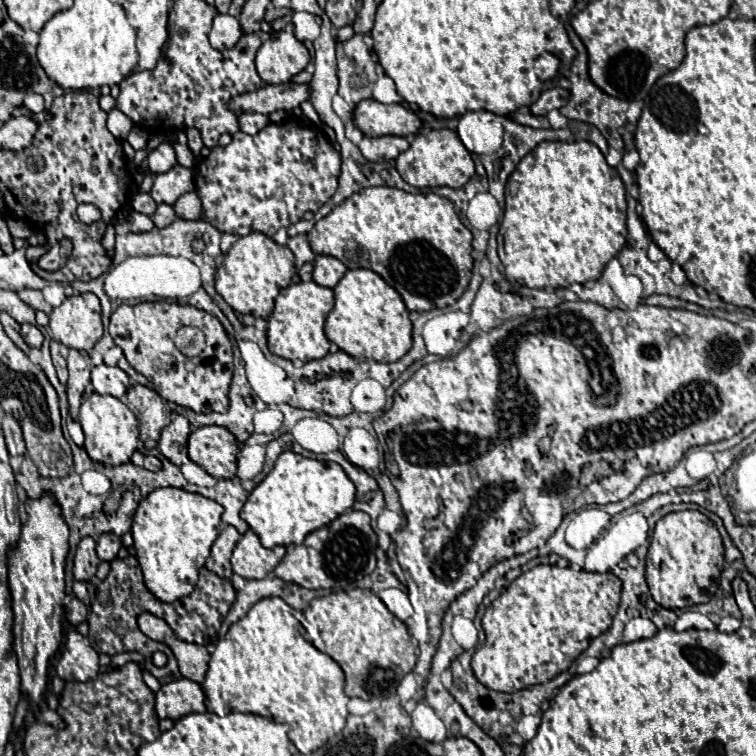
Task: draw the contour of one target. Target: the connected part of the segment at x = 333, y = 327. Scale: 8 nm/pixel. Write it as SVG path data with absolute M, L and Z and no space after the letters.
M368 268L348 270L334 288L334 308L324 326L326 338L354 358L396 362L412 346L412 322L400 294Z

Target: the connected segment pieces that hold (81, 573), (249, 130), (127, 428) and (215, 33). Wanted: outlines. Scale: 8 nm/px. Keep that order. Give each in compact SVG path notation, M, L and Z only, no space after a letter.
M86 536L80 540L74 556L74 578L78 582L88 582L96 574L96 566L100 564L100 558L96 556L96 542Z
M242 112L238 120L240 120L240 130L246 134L256 134L270 122L268 116L256 114L256 112Z
M94 392L88 400L82 402L78 422L86 436L84 448L94 462L102 462L102 464L110 464L110 466L130 462L130 456L136 452L136 446L138 446L140 424L138 424L136 414L126 404L122 404L114 396L102 396L102 394Z
M218 14L214 18L212 30L210 30L210 44L216 50L228 50L232 48L242 36L240 24L236 18L228 16L228 14Z

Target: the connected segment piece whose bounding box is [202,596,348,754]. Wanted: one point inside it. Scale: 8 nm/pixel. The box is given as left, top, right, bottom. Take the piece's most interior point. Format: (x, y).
(263, 666)

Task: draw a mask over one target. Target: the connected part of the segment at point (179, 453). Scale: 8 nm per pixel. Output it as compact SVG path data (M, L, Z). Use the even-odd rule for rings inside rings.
M174 414L172 422L162 430L158 450L176 466L182 466L188 462L188 452L186 452L186 442L190 436L190 424L184 416Z

